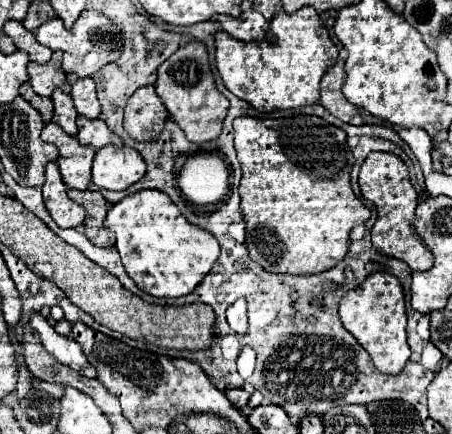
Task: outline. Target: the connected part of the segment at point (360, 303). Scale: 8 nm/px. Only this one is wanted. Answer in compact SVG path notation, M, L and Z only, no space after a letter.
M378 271L372 273L364 283L362 289L356 287L348 291L340 299L340 319L348 333L356 337L356 341L368 351L374 367L382 373L396 375L404 369L406 361L410 359L410 347L406 337L406 307L404 307L404 291L392 273Z

